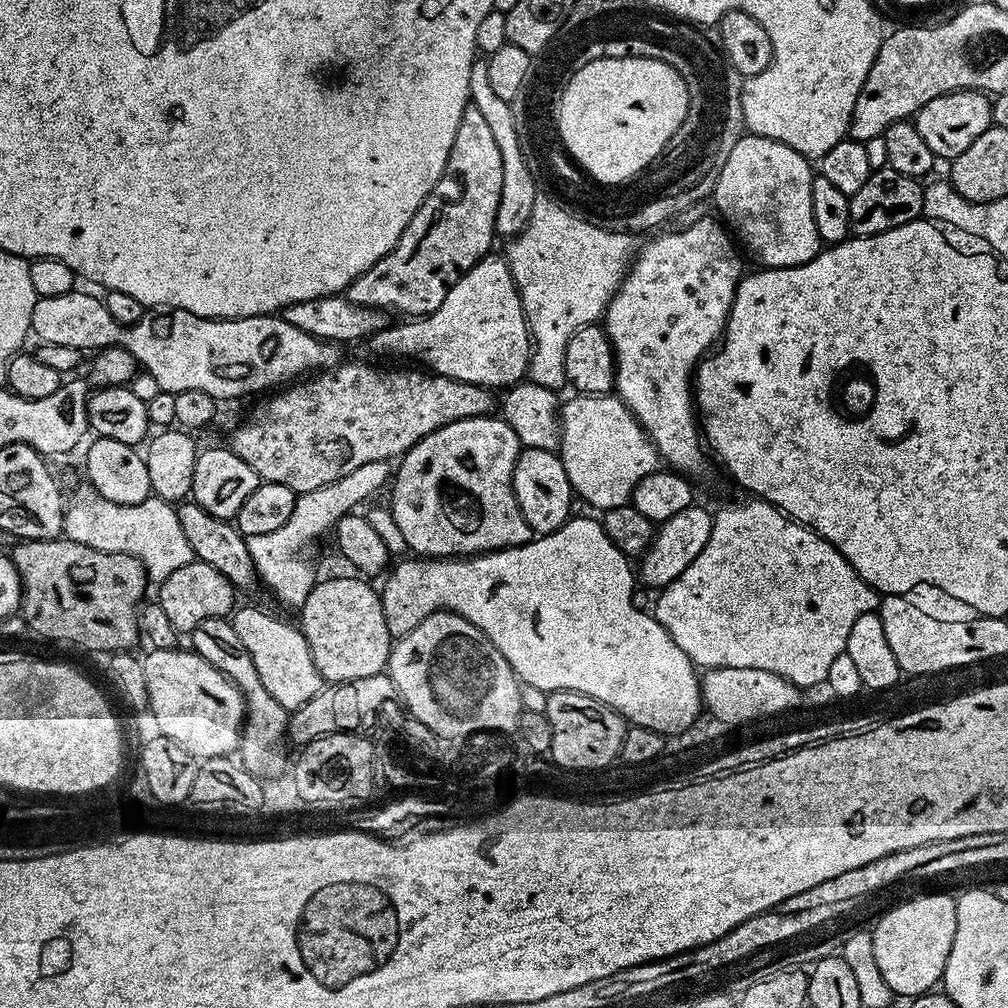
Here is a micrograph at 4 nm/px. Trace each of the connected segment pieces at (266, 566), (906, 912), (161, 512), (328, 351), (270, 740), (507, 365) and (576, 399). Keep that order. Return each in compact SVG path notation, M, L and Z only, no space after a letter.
M389 461L366 462L350 474L342 474L338 482L330 486L318 486L318 490L306 490L299 493L294 502L294 511L286 518L283 526L270 534L258 534L247 537L248 549L254 558L256 574L261 585L265 584L286 607L300 609L306 602L310 590L318 582L316 568L312 565L312 547L316 540L331 533L339 520L349 515L363 500L368 500L380 487L387 485L394 475L394 468Z
M932 892L917 900L908 900L901 908L892 908L872 932L874 954L882 977L897 997L923 996L941 983L946 970L948 948L954 946L956 901L944 892Z
M84 482L67 501L64 510L63 535L69 540L90 546L94 550L130 554L144 564L149 581L159 582L170 578L174 570L191 564L194 557L186 534L182 534L182 522L178 522L175 507L167 500L151 495L134 506L122 506L102 498Z
M73 290L66 294L58 294L58 298L39 298L37 304L34 306L31 335L37 336L37 341L45 344L53 344L54 346L74 346L81 350L99 350L101 348L115 348L117 346L126 349L141 369L144 368L152 375L152 380L156 383L155 387L162 392L181 392L182 390L202 390L206 394L213 396L218 402L224 400L232 400L235 396L244 396L247 392L264 392L269 390L279 389L281 386L287 385L289 382L295 381L297 378L303 377L305 374L315 373L317 370L327 370L339 363L341 363L342 355L335 343L326 340L316 340L310 334L306 334L302 330L298 330L298 326L290 326L290 322L284 320L283 315L273 314L270 316L255 316L254 318L234 318L233 320L211 320L210 318L202 318L198 312L187 312L186 310L178 310L177 308L168 306L163 310L148 310L145 311L144 316L138 318L136 322L128 327L124 327L114 320L113 315L110 314L104 305L103 299L98 295L91 296L88 292L80 292L81 290Z
M224 618L202 622L190 633L190 640L194 651L206 658L206 662L210 662L210 666L217 668L223 676L227 676L244 696L246 715L238 749L240 763L257 778L265 778L271 772L278 771L290 716L282 706L278 706L278 702L274 702L274 698L270 698L266 686L262 686L258 670L254 670L254 662L250 654L246 654L242 642L238 642L238 634L234 634L231 623Z
M496 255L483 256L470 271L460 276L438 310L428 316L400 322L404 324L393 323L377 336L371 337L370 345L372 344L373 350L380 356L405 356L408 359L405 361L415 362L435 375L470 382L489 390L508 390L521 383L528 371L532 337L528 334L528 323L508 261L503 255Z
M572 394L568 401L564 400L559 409L560 446L558 455L566 470L566 478L570 478L573 493L590 502L595 510L613 508L629 503L632 492L646 478L646 474L657 471L662 461L659 452L652 445L652 440L644 432L644 428L634 418L634 414L615 394L583 395Z

